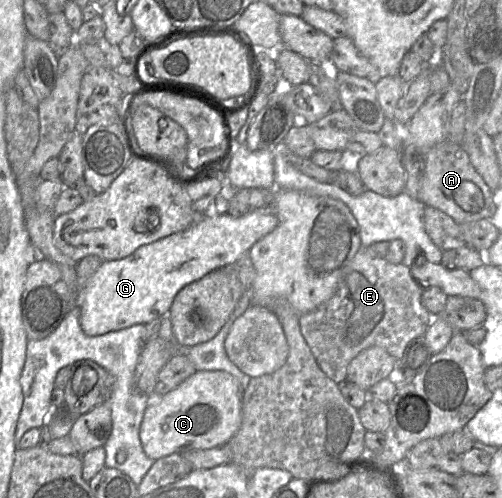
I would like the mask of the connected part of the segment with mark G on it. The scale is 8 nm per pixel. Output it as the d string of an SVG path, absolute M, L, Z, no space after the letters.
M268 208L252 209L239 218L226 213L207 213L182 232L143 245L125 258L103 261L86 284L81 286L80 325L83 332L88 336L99 336L135 324L147 324L168 315L175 296L182 288L218 268L235 263L277 224L277 216Z

